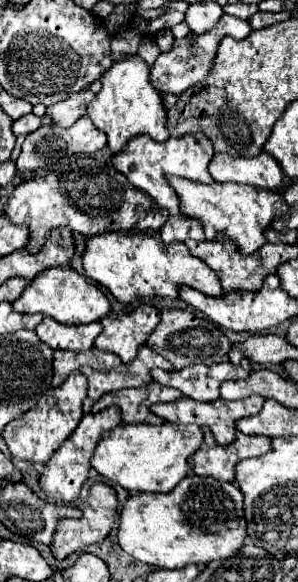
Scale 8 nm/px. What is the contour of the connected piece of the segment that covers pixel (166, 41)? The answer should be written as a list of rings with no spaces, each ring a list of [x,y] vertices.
[[[162,29],[156,37],[156,45],[160,51],[170,51],[172,49],[172,43],[174,43],[174,37],[170,33],[170,29]]]

